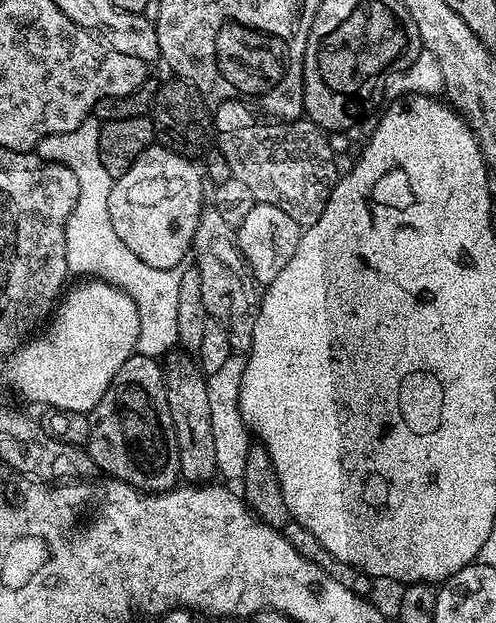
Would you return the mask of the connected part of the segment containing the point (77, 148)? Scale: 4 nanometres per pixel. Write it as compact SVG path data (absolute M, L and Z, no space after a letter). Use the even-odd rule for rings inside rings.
M89 117L82 121L82 125L78 125L78 129L42 137L34 151L52 163L66 165L80 182L76 208L70 213L64 226L66 265L69 272L73 276L80 275L76 277L102 279L125 291L138 309L140 332L136 351L159 360L179 344L178 285L182 285L182 270L180 267L154 269L154 265L146 265L146 261L142 261L142 257L134 257L134 253L130 253L130 249L122 245L122 237L114 233L114 225L110 225L110 193L114 180L110 173L106 173L106 165L102 165L98 149L101 126L101 120Z

